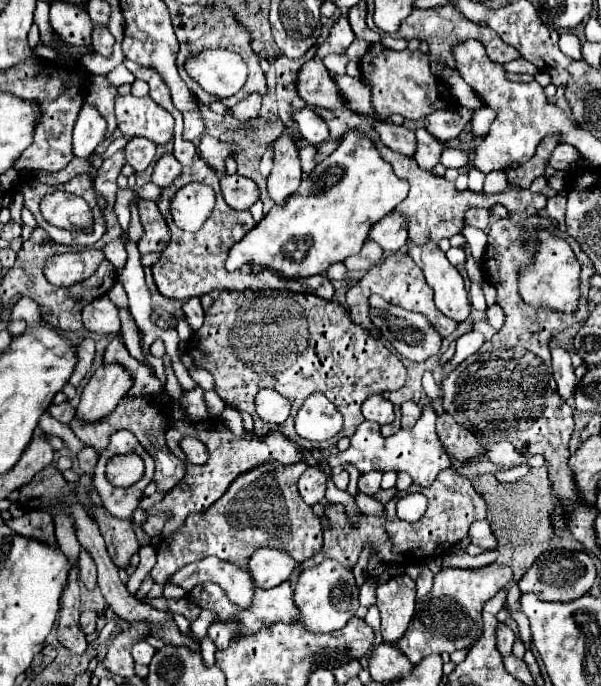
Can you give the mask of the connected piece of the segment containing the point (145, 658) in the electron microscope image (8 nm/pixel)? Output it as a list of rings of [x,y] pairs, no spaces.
[[[146,641],[136,643],[136,645],[132,647],[132,657],[134,657],[134,661],[136,661],[136,663],[148,665],[148,663],[150,663],[150,659],[152,659],[152,655],[154,655],[154,649],[152,649],[152,647],[150,647],[150,643],[146,643]]]

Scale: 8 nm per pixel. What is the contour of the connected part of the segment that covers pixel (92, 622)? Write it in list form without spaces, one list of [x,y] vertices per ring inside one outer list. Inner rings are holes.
[[[84,611],[84,613],[80,615],[80,627],[82,627],[82,631],[84,631],[86,635],[96,631],[96,619],[98,619],[98,613],[96,613],[96,611]]]

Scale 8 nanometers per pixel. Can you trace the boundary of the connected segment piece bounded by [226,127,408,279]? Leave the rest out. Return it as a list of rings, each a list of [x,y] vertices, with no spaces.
[[[352,127],[342,135],[334,153],[302,179],[294,197],[284,207],[272,207],[256,229],[230,249],[226,269],[236,271],[244,263],[252,263],[254,269],[274,269],[290,279],[324,275],[330,263],[356,255],[368,239],[370,227],[388,215],[406,193],[408,183],[394,175],[392,165],[380,157],[370,135]]]

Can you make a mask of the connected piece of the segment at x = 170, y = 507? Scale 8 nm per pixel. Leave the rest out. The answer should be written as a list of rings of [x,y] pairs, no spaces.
[[[184,423],[182,427],[170,427],[168,433],[166,433],[166,441],[168,441],[168,449],[180,457],[180,439],[190,435],[190,437],[200,437],[204,441],[204,445],[208,447],[208,453],[210,453],[210,459],[208,463],[204,465],[188,465],[186,467],[186,475],[182,477],[182,481],[170,489],[162,501],[154,503],[152,507],[146,509],[148,515],[158,515],[158,513],[164,513],[168,517],[166,525],[164,525],[164,531],[162,531],[162,537],[168,537],[172,535],[176,529],[182,527],[184,519],[188,517],[188,513],[192,511],[204,511],[208,509],[214,501],[218,501],[226,489],[230,487],[230,483],[240,477],[242,473],[262,465],[266,462],[278,462],[280,465],[294,465],[298,461],[302,461],[302,449],[298,445],[294,445],[292,441],[288,441],[286,435],[282,435],[280,431],[269,432],[267,439],[260,441],[258,437],[252,437],[252,439],[244,439],[244,437],[236,437],[234,434],[224,435],[230,433],[226,427],[214,427],[214,425],[208,425],[208,427],[202,427],[202,425],[194,425],[194,423]]]

